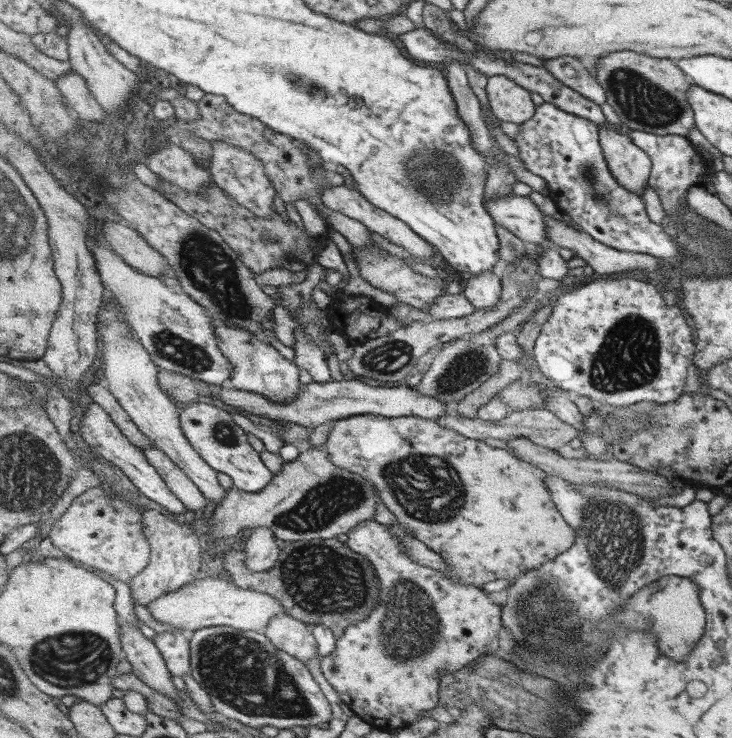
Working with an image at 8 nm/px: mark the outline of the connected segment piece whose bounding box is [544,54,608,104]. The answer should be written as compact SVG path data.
M560 56L556 59L547 61L544 67L555 75L563 84L576 89L583 96L589 97L597 104L608 102L607 95L597 76L591 76L591 72L585 68L585 64L579 57Z

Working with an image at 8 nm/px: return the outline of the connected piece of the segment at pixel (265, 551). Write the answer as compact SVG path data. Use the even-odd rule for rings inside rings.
M257 527L246 541L246 566L252 571L266 573L276 565L282 549L283 544L276 538L273 530Z

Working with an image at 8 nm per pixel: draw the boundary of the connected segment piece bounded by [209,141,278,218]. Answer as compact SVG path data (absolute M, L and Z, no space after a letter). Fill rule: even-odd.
M217 141L213 142L213 145L215 145L215 153L209 167L212 180L255 214L265 218L275 215L273 198L278 192L265 170L263 161L246 148L234 144Z

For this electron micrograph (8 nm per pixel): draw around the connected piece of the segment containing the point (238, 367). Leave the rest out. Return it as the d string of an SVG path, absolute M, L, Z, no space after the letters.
M213 323L216 327L216 336L219 337L220 348L232 364L231 380L235 389L256 392L278 403L288 403L300 395L303 388L299 382L300 365L295 364L293 360L287 360L279 350L248 330L235 328L229 323Z

